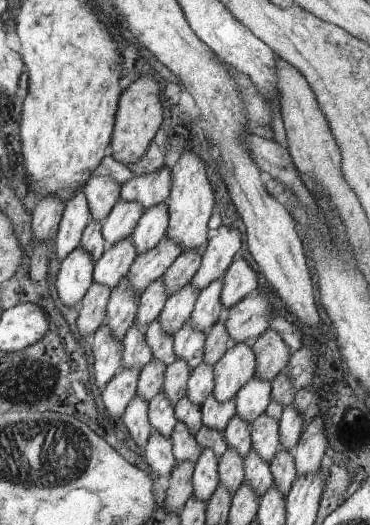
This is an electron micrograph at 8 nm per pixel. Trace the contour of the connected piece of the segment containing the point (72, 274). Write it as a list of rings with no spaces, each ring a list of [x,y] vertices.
[[[79,246],[63,258],[60,265],[55,278],[57,296],[63,304],[73,306],[82,300],[93,284],[93,258],[89,252],[84,252]]]

